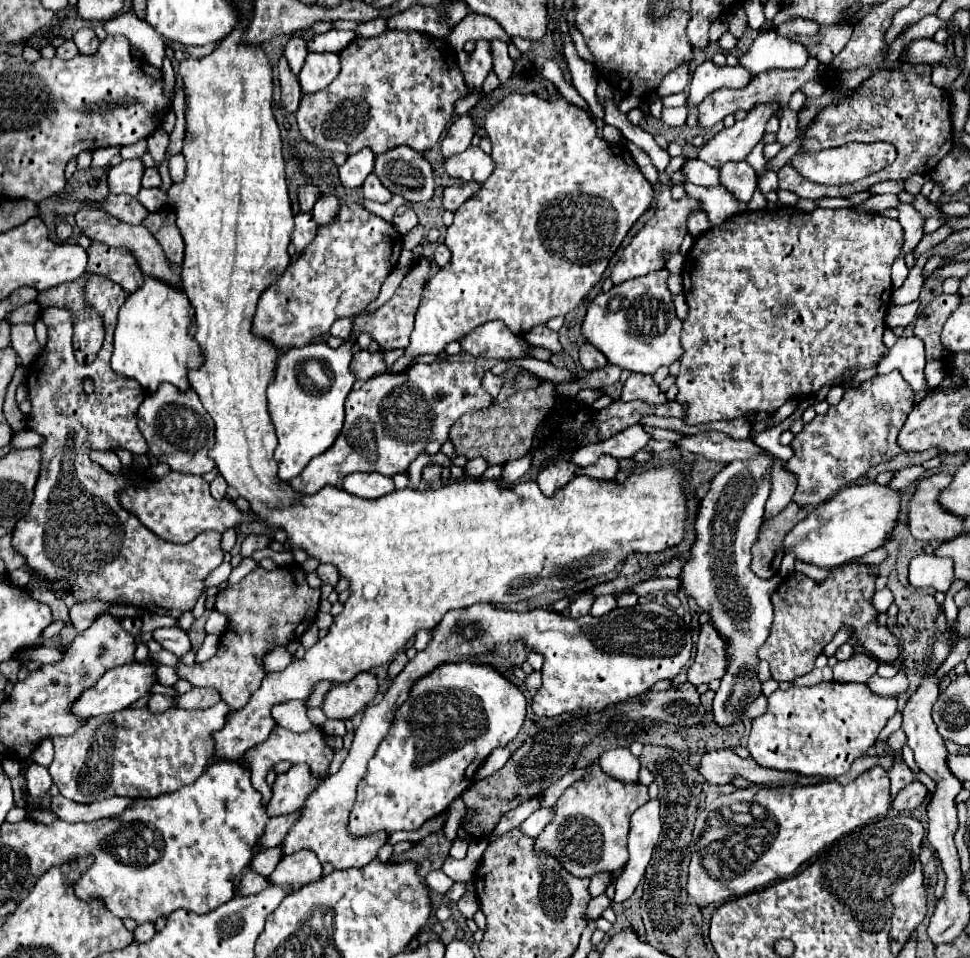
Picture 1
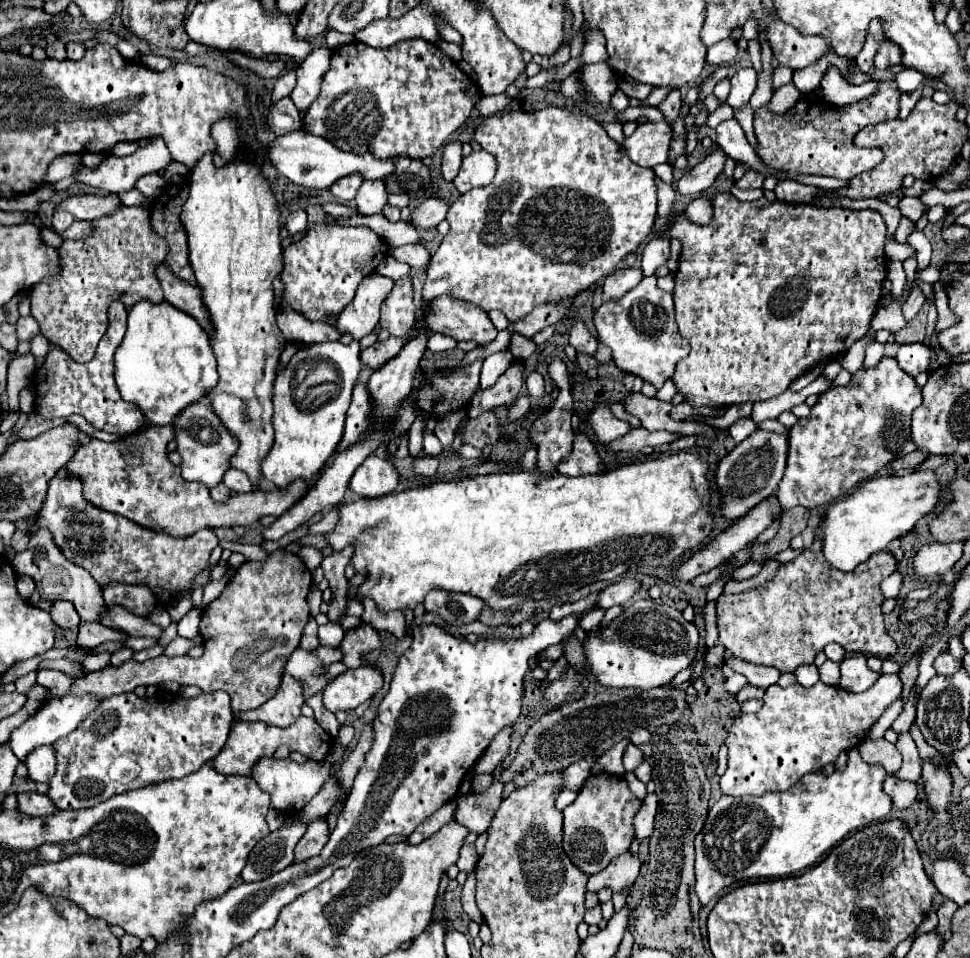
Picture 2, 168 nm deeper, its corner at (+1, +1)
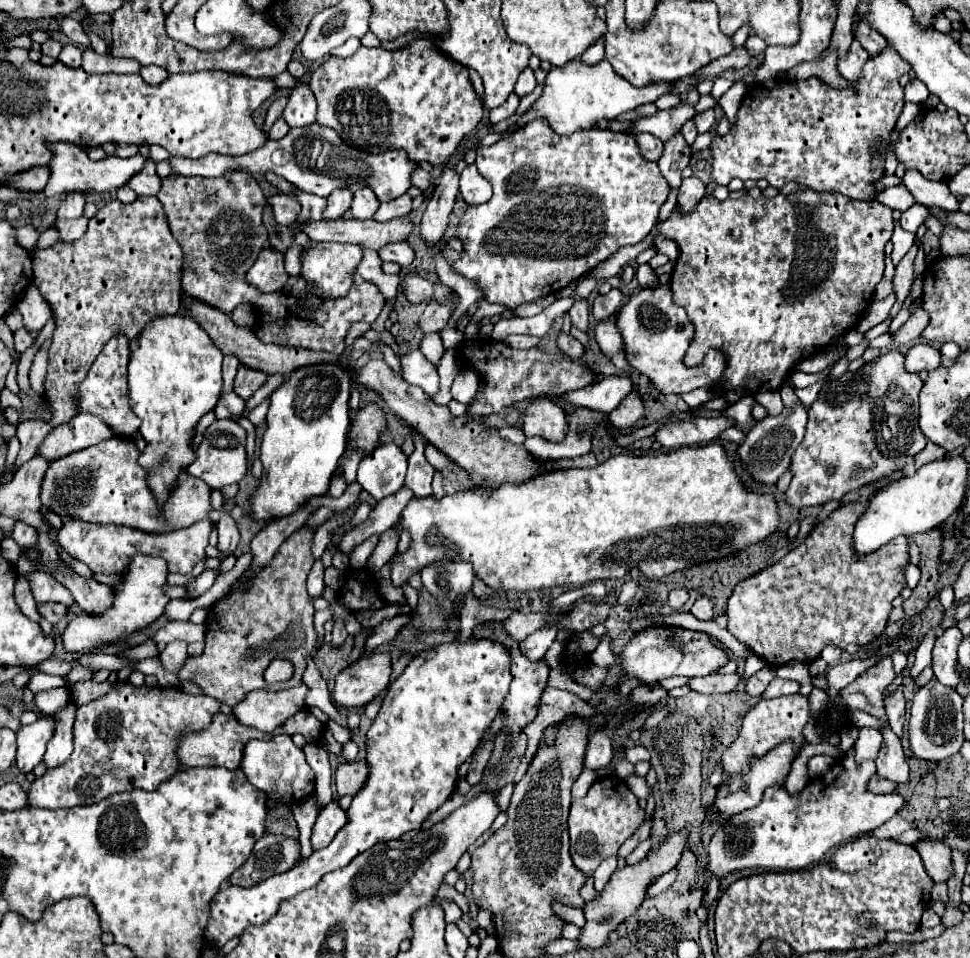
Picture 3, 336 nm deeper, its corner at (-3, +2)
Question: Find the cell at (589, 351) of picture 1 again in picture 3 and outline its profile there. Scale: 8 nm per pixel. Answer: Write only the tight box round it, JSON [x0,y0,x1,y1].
[568,299,590,333]

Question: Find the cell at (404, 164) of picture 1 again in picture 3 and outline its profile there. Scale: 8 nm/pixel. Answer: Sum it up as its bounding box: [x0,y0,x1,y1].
[412,167,432,193]

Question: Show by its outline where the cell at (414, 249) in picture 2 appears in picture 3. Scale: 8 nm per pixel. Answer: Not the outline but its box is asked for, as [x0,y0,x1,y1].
[378,241,414,267]

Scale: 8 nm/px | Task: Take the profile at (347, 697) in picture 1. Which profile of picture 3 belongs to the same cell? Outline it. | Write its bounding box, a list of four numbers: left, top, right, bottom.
[332,653,390,707]

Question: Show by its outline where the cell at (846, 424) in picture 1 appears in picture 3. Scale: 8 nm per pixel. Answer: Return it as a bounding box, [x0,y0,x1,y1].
[786,351,926,509]

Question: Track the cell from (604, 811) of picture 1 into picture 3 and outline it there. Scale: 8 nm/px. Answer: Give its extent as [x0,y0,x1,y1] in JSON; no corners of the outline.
[568,777,644,875]

